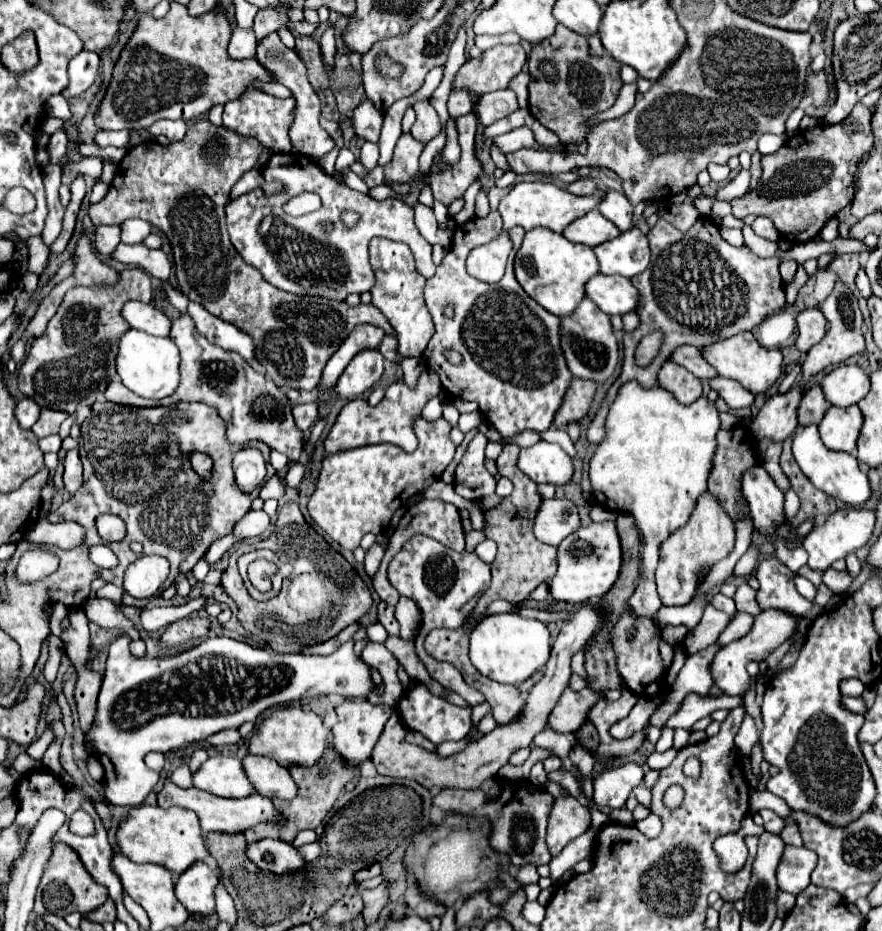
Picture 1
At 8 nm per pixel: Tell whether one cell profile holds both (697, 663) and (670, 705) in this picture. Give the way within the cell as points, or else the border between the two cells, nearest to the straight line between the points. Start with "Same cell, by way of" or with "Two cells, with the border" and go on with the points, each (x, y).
Same cell, by way of (681, 684)

